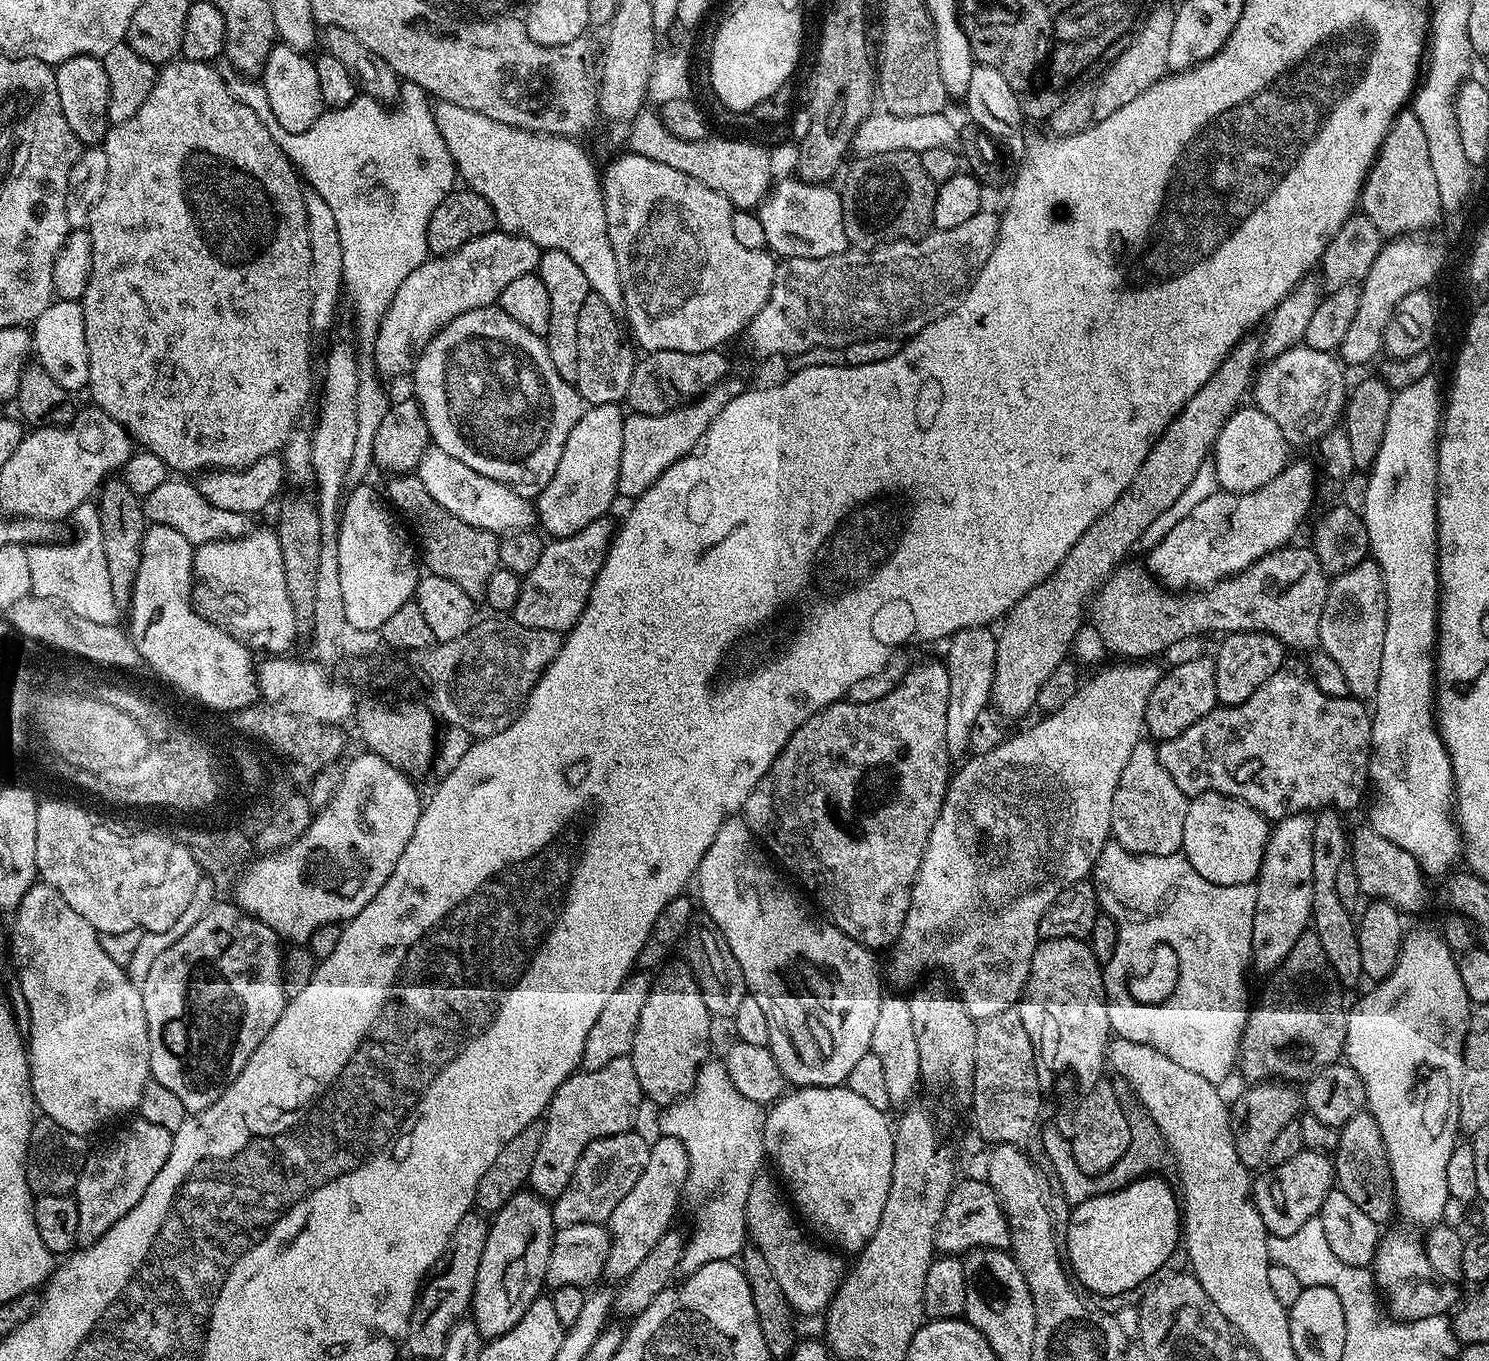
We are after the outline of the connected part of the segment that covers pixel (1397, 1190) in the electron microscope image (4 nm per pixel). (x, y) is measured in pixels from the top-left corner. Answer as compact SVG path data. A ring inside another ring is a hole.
M1416 928L1413 932L1411 929L1405 935L1392 973L1348 1008L1343 1059L1366 1086L1366 1108L1378 1122L1378 1130L1382 1130L1382 1142L1390 1162L1396 1212L1412 1224L1435 1226L1443 1217L1444 1171L1460 1132L1458 1090L1462 1086L1464 1039L1469 1019L1470 1001L1466 986L1462 986L1457 957L1443 935L1432 928Z

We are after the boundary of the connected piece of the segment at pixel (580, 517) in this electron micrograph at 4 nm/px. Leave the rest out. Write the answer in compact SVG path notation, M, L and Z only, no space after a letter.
M620 404L585 407L574 430L570 430L570 438L566 438L566 446L562 446L562 458L558 458L554 478L546 482L534 500L536 519L545 537L561 540L570 534L578 534L578 530L590 526L590 522L605 519L609 515L612 503L618 500L616 487L618 466L622 466L625 415L625 409Z

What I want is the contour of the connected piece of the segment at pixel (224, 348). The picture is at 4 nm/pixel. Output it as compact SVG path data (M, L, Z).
M177 58L171 64L163 65L157 71L154 90L150 90L150 98L146 98L146 102L142 102L142 110L138 110L138 114L134 114L134 118L130 118L130 122L113 124L109 127L108 132L104 135L102 147L106 158L110 161L110 174L106 176L106 190L102 194L102 198L98 198L94 210L90 210L87 226L92 243L92 269L90 270L90 278L86 282L86 294L82 301L82 307L84 310L84 325L86 326L86 350L90 362L87 391L92 392L91 403L95 407L101 408L106 414L110 414L110 418L114 418L114 422L122 425L141 449L158 454L158 458L162 458L164 465L176 474L186 474L182 472L200 474L205 470L245 468L254 462L258 462L258 458L266 458L279 453L292 439L294 435L292 427L295 426L300 411L307 406L308 399L312 396L312 368L308 365L308 355L312 352L314 333L312 330L312 311L310 310L310 302L312 301L310 294L310 234L308 233L308 215L304 201L305 189L300 188L300 184L302 185L301 177L292 161L288 159L287 154L280 149L280 143L277 142L273 129L271 127L268 129L264 125L263 118L250 105L236 100L235 94L228 89L227 82L212 68L215 67L203 60L186 60L183 58Z

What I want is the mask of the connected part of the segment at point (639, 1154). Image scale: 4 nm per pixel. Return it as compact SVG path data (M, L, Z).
M633 1130L598 1138L590 1142L586 1150L582 1150L578 1166L574 1166L574 1174L566 1190L562 1190L562 1194L551 1205L552 1223L556 1228L579 1224L604 1224L608 1221L614 1206L618 1206L618 1202L622 1202L622 1198L630 1194L634 1182L638 1182L638 1177L648 1161L649 1141L644 1141L638 1132Z

